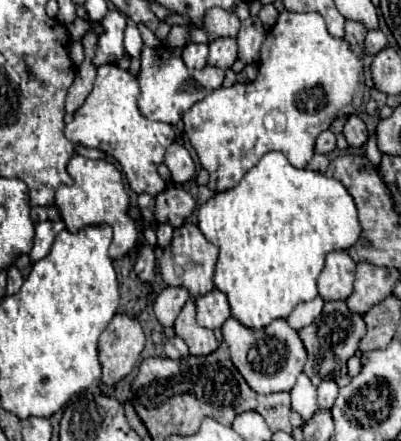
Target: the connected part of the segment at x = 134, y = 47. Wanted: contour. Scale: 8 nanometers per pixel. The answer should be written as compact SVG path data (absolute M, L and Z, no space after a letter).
M128 23L128 27L124 29L124 49L130 57L140 57L142 53L142 37L140 37L140 32L136 29L134 23Z

